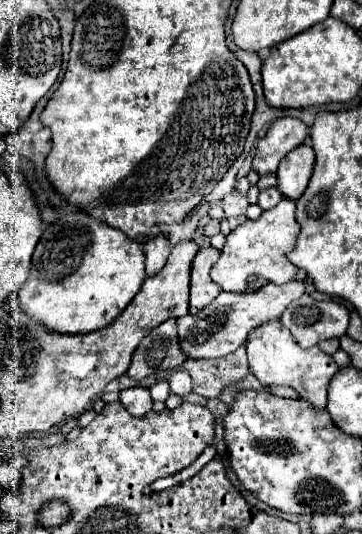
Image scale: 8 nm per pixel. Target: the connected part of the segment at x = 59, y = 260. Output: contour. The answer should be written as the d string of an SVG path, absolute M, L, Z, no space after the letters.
M64 213L60 219L46 225L32 257L30 279L16 297L18 307L24 313L56 333L90 333L110 325L134 299L144 279L144 251L138 241L130 239L120 229L108 227L104 221L90 217L88 213Z

